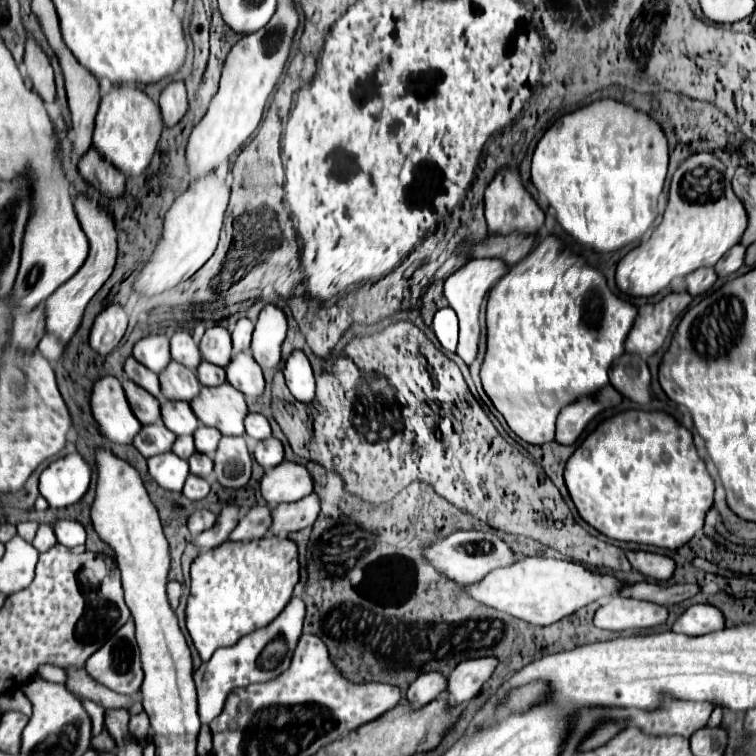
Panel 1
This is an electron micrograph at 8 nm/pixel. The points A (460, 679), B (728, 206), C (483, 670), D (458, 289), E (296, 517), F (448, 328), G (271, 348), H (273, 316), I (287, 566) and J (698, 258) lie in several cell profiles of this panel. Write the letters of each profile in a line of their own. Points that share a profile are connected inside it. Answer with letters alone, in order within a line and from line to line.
A C
B J
D
E
F
G H
I

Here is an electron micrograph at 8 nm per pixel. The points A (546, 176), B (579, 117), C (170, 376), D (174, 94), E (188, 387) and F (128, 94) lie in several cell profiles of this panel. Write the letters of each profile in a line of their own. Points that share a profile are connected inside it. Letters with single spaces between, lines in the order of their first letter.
A B
C E
D
F

